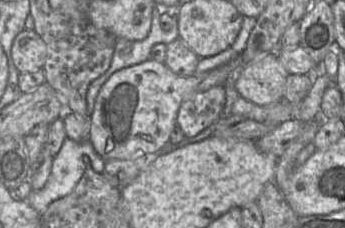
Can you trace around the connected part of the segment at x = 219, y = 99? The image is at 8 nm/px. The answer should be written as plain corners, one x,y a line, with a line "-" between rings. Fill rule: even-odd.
223,85
211,87
185,99
178,111
177,124
185,137
195,137
216,123
221,117
226,103

